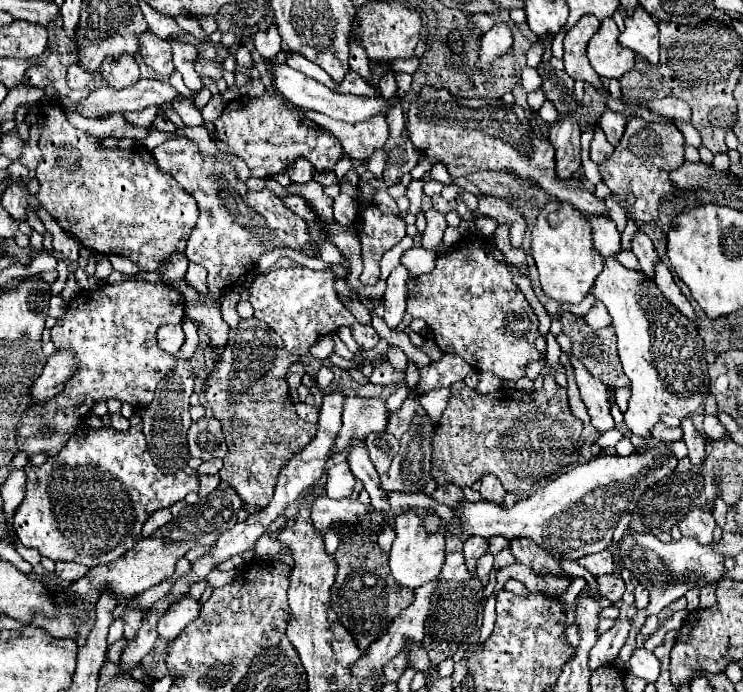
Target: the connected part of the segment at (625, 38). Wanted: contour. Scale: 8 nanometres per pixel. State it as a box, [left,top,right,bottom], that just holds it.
[619,6,659,64]

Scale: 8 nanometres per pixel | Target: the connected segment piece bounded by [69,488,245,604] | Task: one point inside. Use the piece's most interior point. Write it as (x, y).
(151, 561)

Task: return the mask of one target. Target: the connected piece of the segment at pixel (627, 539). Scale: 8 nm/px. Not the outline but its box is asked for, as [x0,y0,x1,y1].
[619,534,727,663]

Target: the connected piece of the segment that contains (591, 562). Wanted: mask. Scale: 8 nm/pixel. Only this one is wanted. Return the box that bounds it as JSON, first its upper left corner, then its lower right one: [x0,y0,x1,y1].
[577,548,615,576]

